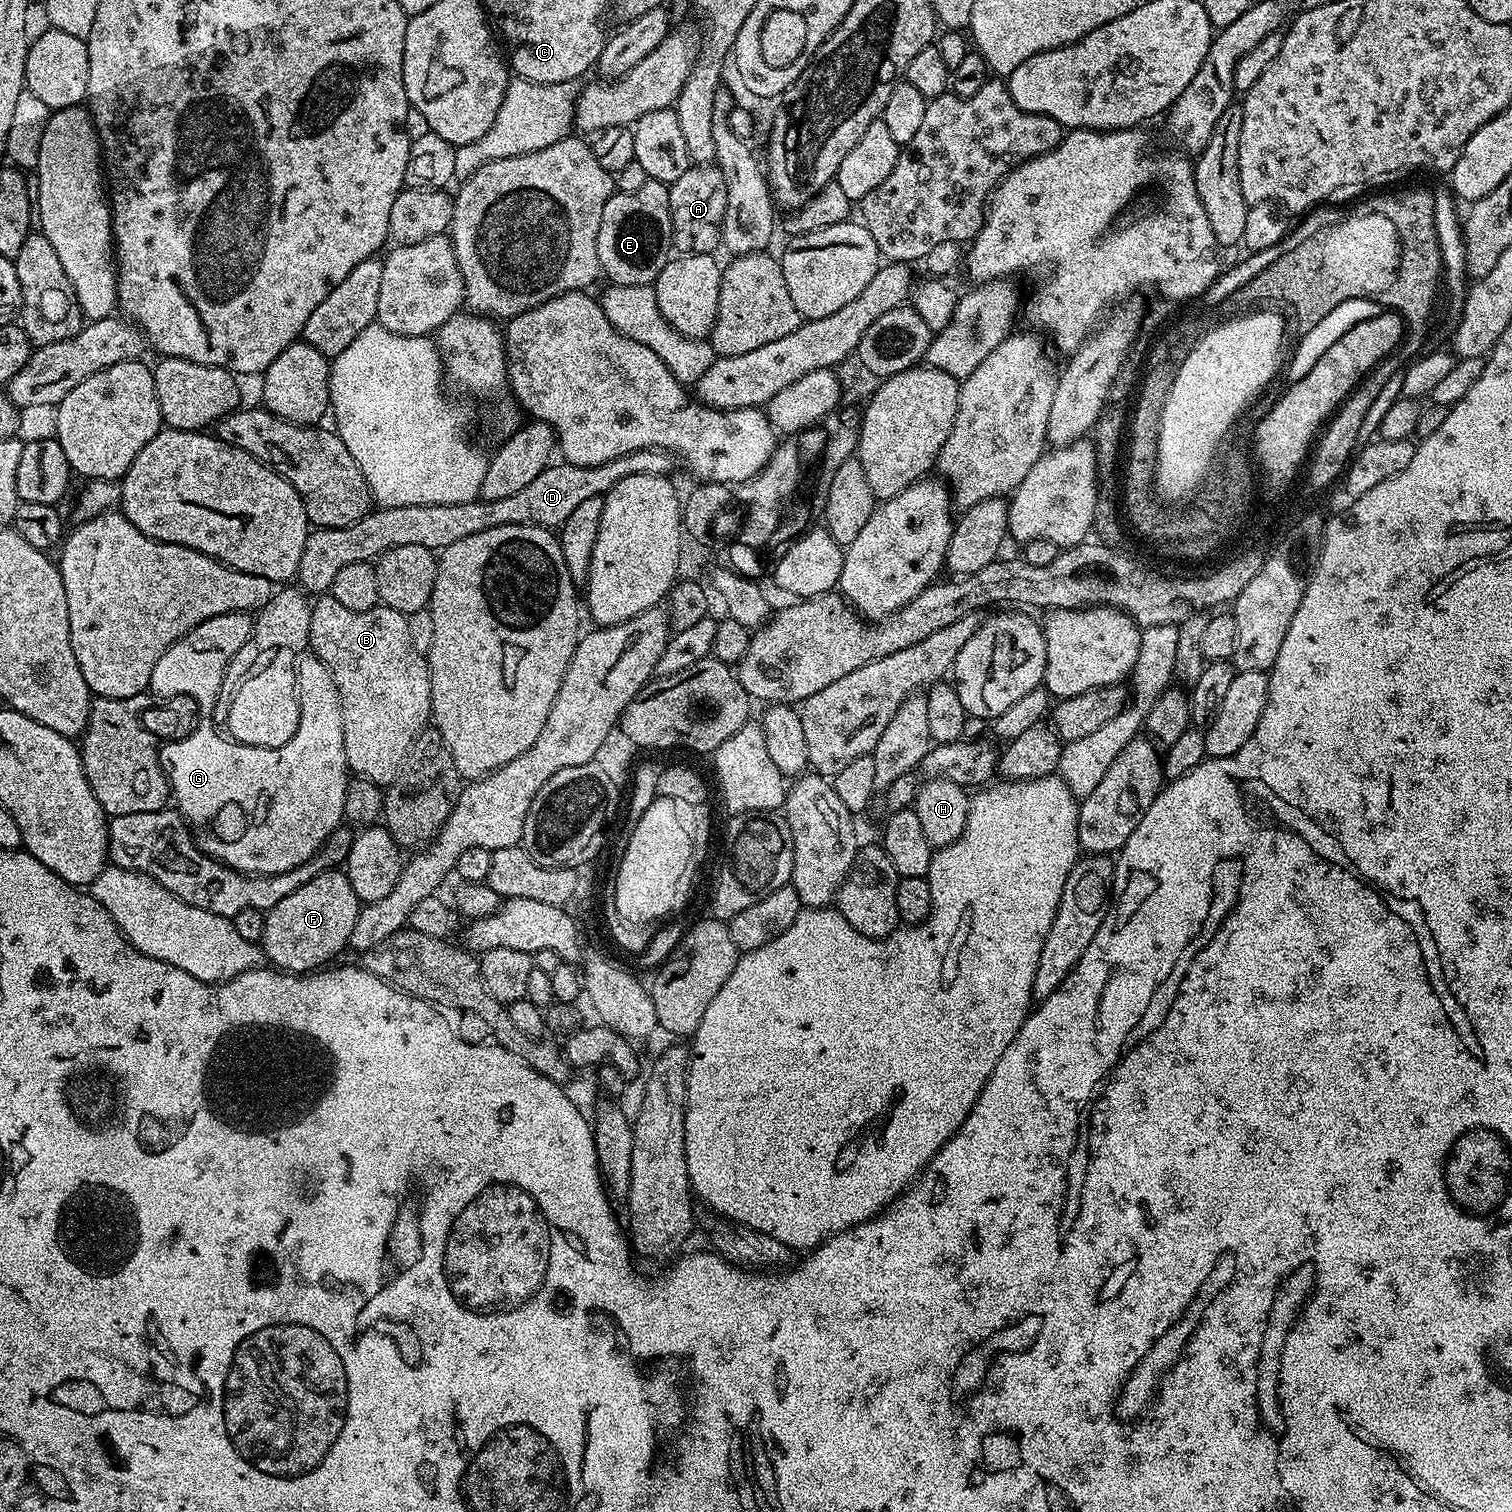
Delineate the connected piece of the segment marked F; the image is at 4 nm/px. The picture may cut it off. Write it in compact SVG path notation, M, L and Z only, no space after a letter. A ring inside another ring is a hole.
M340 870L318 873L306 886L286 894L278 906L265 915L265 930L259 943L269 965L281 972L307 974L323 969L340 951L348 948L350 930L360 913L362 902L354 894L347 875Z

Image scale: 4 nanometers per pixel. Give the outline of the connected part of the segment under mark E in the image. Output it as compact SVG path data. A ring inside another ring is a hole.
M647 180L643 186L641 186L638 190L630 190L629 192L622 192L617 191L615 194L612 195L612 197L606 202L606 206L602 210L602 226L598 226L598 262L600 263L600 270L601 273L606 277L609 276L609 281L611 281L612 284L621 284L622 286L642 286L643 284L651 284L655 285L656 279L658 278L658 274L664 267L668 264L668 261L670 259L670 249L673 247L672 242L672 219L670 218L670 194L668 193L669 185L663 184L662 182L658 182L657 180Z

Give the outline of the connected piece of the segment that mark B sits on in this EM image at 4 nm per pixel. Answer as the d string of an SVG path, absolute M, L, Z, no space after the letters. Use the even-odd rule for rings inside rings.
M324 594L319 597L320 601L312 604L312 613L310 614L310 638L306 642L311 655L318 657L324 665L330 670L330 674L334 678L334 686L338 686L338 694L342 702L342 738L344 739L344 749L346 750L346 762L349 769L359 779L369 780L381 786L393 784L396 781L396 775L400 772L404 760L408 757L408 752L412 749L412 743L416 737L429 727L430 717L432 715L432 679L428 673L428 662L425 653L414 650L414 642L410 642L410 626L405 613L377 606L370 610L350 610L346 606L342 606L342 602L338 602L331 594Z

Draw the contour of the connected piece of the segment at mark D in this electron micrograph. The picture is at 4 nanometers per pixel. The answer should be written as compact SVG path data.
M643 448L636 450L634 454L604 462L602 466L556 463L549 463L542 474L534 478L534 482L528 483L523 490L518 490L518 494L513 494L510 498L477 498L450 506L377 507L357 524L345 528L316 528L309 531L306 550L302 550L299 587L309 594L327 593L342 566L350 566L350 562L363 560L375 561L394 546L426 546L433 550L443 550L446 546L454 546L454 542L462 542L462 538L470 538L470 534L482 534L482 530L494 530L494 526L507 524L533 524L549 530L559 529L579 504L595 496L607 496L611 488L622 482L622 478L630 478L634 474L668 476L672 464L674 465L674 457L671 452L663 452L660 448Z

